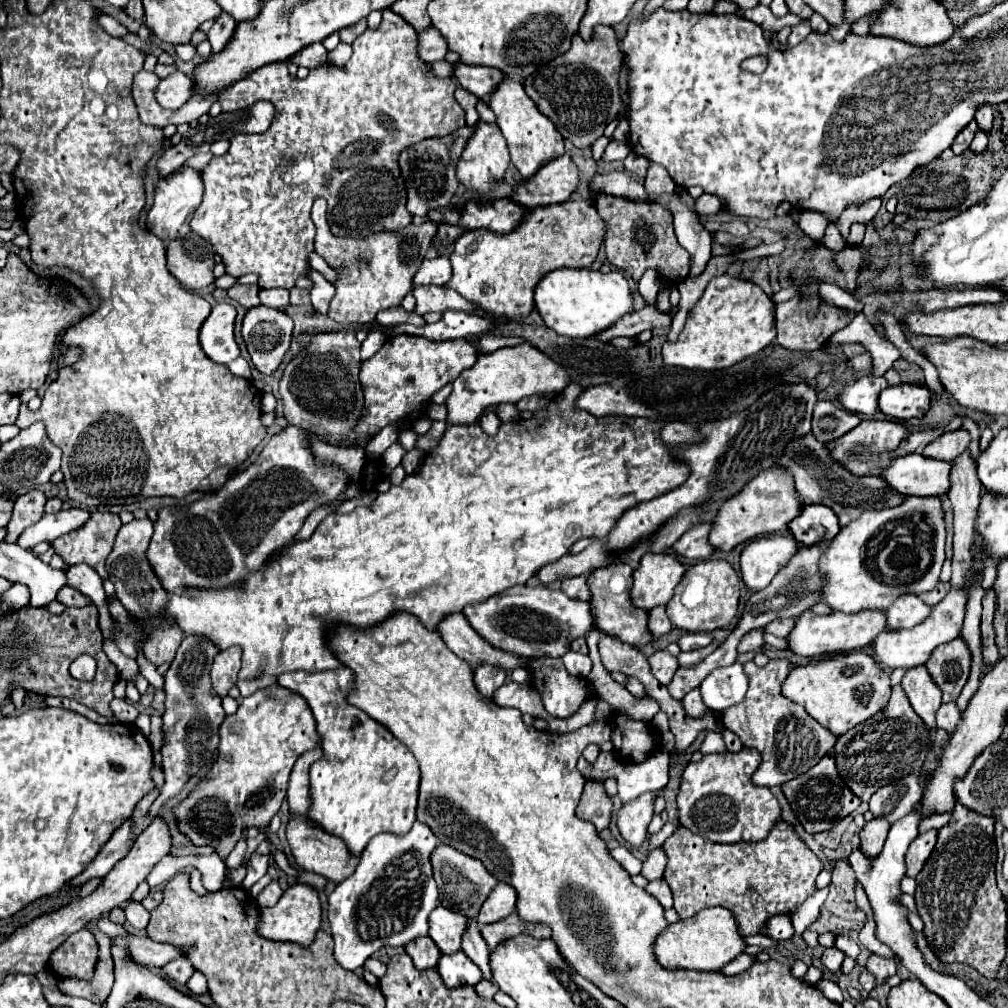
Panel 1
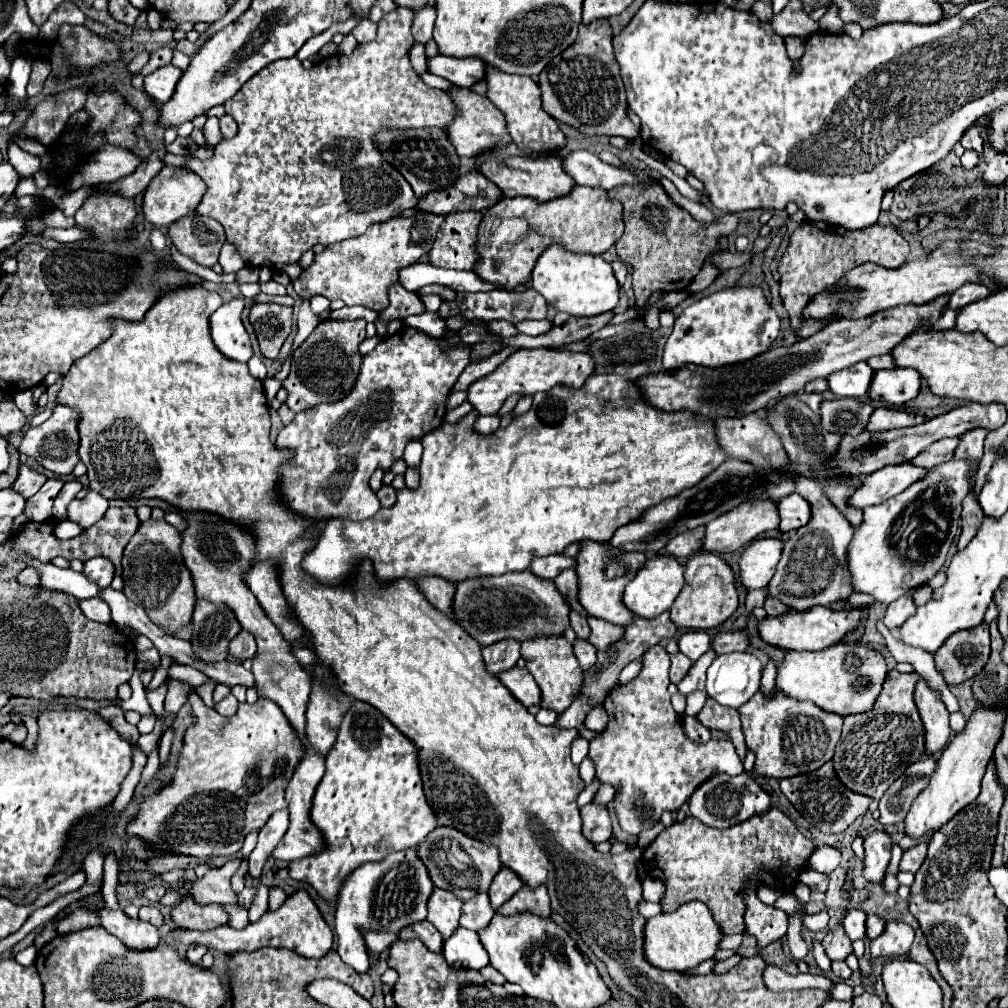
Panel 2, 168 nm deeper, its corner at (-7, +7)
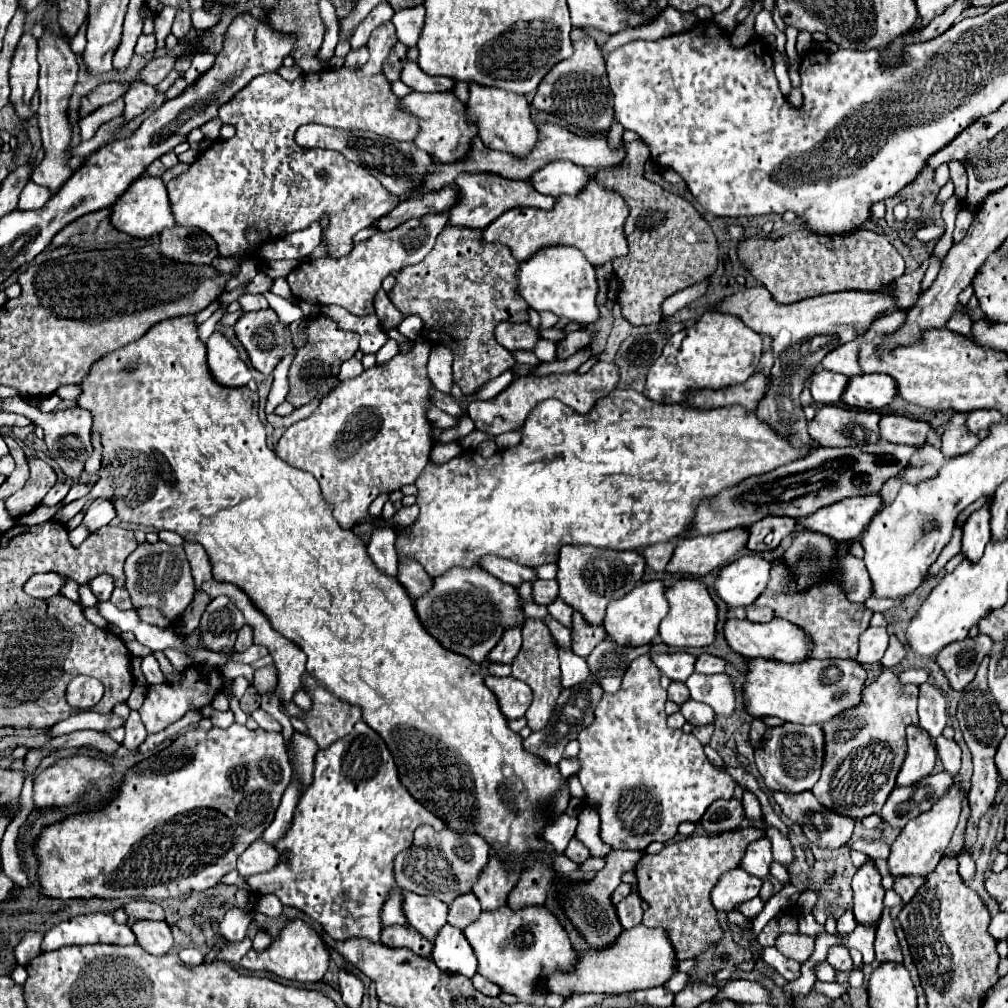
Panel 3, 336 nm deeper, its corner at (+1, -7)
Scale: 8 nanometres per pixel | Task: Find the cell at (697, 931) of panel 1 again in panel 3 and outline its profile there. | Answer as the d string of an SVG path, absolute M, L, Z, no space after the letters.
M643 924L623 930L621 938L609 946L609 950L589 950L577 956L571 972L557 972L545 980L545 990L561 994L563 998L573 994L627 994L635 992L633 986L655 988L661 986L675 972L675 950L669 936L661 928L647 928Z

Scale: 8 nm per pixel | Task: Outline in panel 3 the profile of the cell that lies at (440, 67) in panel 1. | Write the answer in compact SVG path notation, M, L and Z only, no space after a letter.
M397 42L393 46L393 50L389 52L389 58L385 60L385 78L389 78L389 82L399 80L401 66L405 62L405 52L407 52L407 48L401 42Z

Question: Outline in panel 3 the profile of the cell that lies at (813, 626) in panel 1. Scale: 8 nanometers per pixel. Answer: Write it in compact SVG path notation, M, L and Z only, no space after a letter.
M729 616L723 624L723 634L729 648L741 654L743 658L769 658L779 662L801 662L809 658L811 640L799 626L781 618L773 618L769 624L755 624L749 620L737 620L735 616Z

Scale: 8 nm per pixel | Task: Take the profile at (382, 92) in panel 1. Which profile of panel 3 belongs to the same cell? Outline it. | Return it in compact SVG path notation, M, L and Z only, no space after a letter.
M391 22L379 26L369 38L369 62L359 70L321 70L315 74L301 74L293 82L283 80L277 72L261 74L261 78L253 78L241 94L235 94L229 104L221 106L219 118L223 124L233 124L237 134L231 140L215 140L207 150L203 150L197 160L189 166L189 170L167 184L171 210L175 222L181 226L195 226L205 230L211 238L215 238L221 256L233 254L257 254L257 248L251 248L245 238L247 226L255 228L263 242L287 236L291 232L307 228L311 222L319 222L321 216L329 216L329 228L325 232L329 256L341 258L351 252L353 236L371 226L375 220L391 212L399 198L389 194L373 178L369 172L361 170L355 162L349 162L345 156L335 150L319 150L319 148L301 148L295 142L295 130L309 122L323 122L327 126L339 126L347 130L369 130L379 136L391 136L393 140L413 140L417 136L417 118L401 112L399 98L391 92L387 78L383 76L383 62L387 60L389 50L397 42L395 26Z

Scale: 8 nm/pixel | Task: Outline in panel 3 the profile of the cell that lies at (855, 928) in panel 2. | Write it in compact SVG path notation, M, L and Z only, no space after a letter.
M845 910L845 914L837 920L839 932L851 932L851 930L855 930L855 926L857 926L857 922L855 922L855 916L851 910Z

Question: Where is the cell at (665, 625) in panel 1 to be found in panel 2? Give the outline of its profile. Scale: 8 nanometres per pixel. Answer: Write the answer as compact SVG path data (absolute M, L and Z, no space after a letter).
M663 612L661 616L657 616L657 618L653 618L653 620L645 620L645 618L633 620L633 622L625 628L625 636L623 636L613 648L609 648L609 650L605 650L605 652L597 652L597 666L591 668L589 672L585 672L585 676L583 676L585 682L583 682L583 688L581 688L581 694L579 694L579 696L575 698L575 702L567 708L567 712L563 712L563 714L559 716L559 720L555 722L555 726L559 726L559 728L577 728L577 730L581 730L581 734L585 736L589 730L585 730L583 720L585 720L587 712L591 710L591 708L589 708L589 702L595 702L595 700L597 700L597 702L603 702L605 696L611 692L611 688L617 684L619 672L621 672L629 662L643 658L643 654L645 654L651 646L659 644L659 642L665 640L665 638L673 638L675 632L677 632L677 626L671 622L669 612Z

